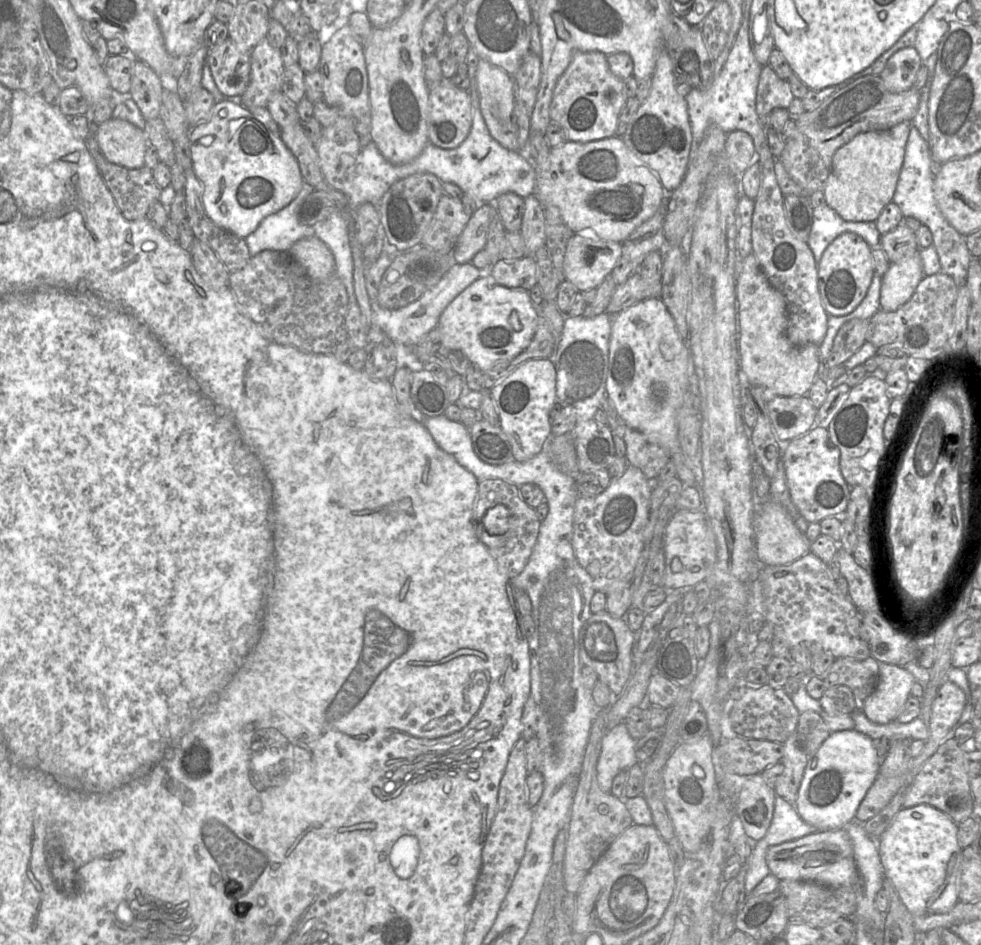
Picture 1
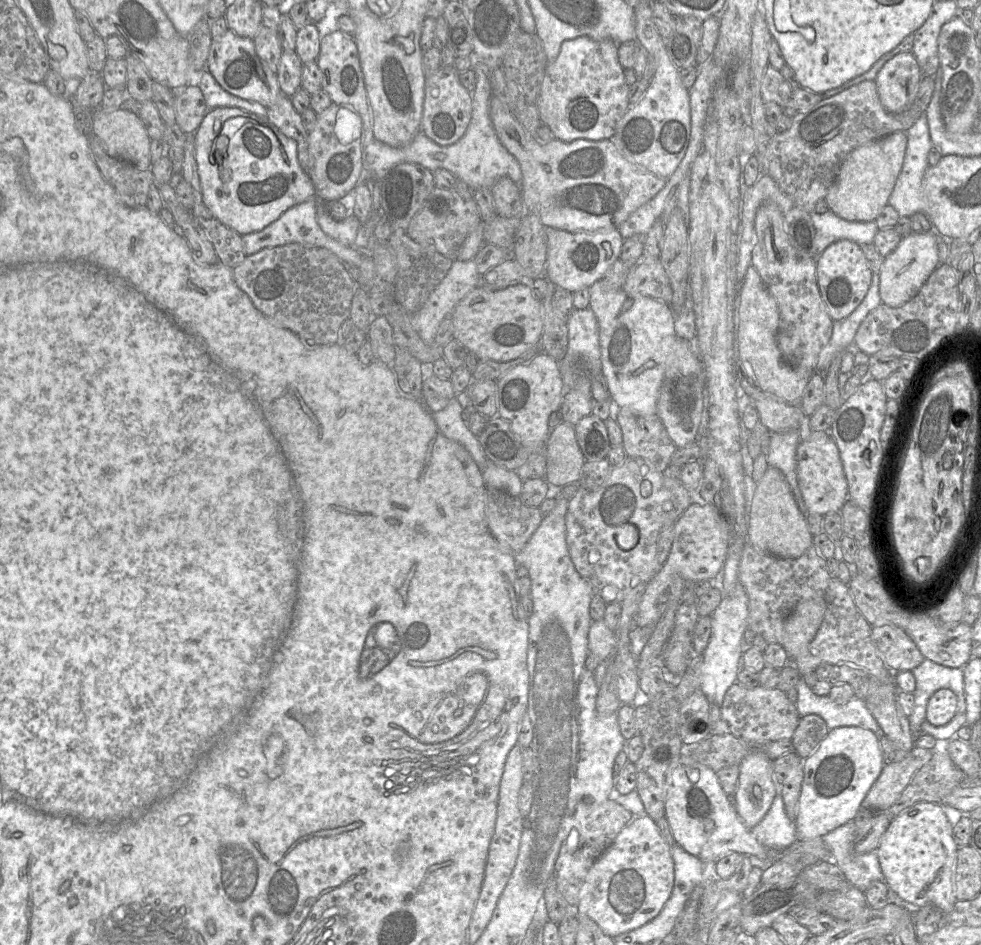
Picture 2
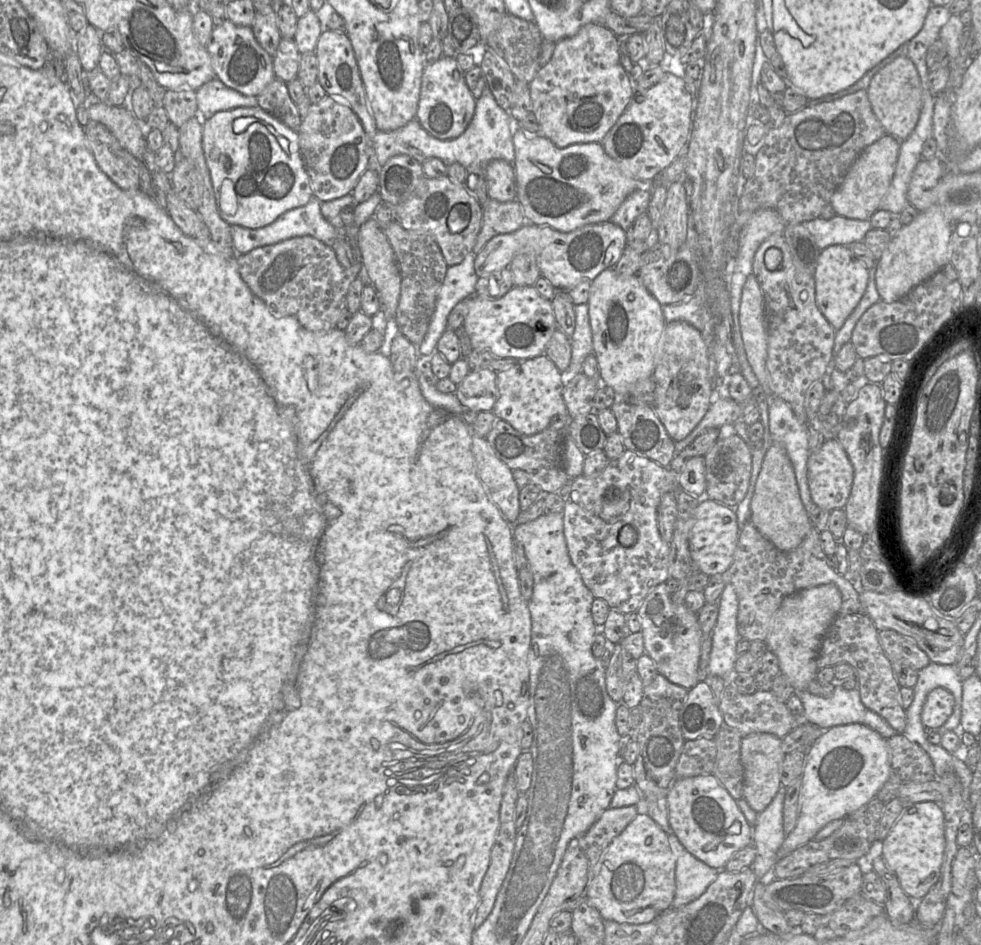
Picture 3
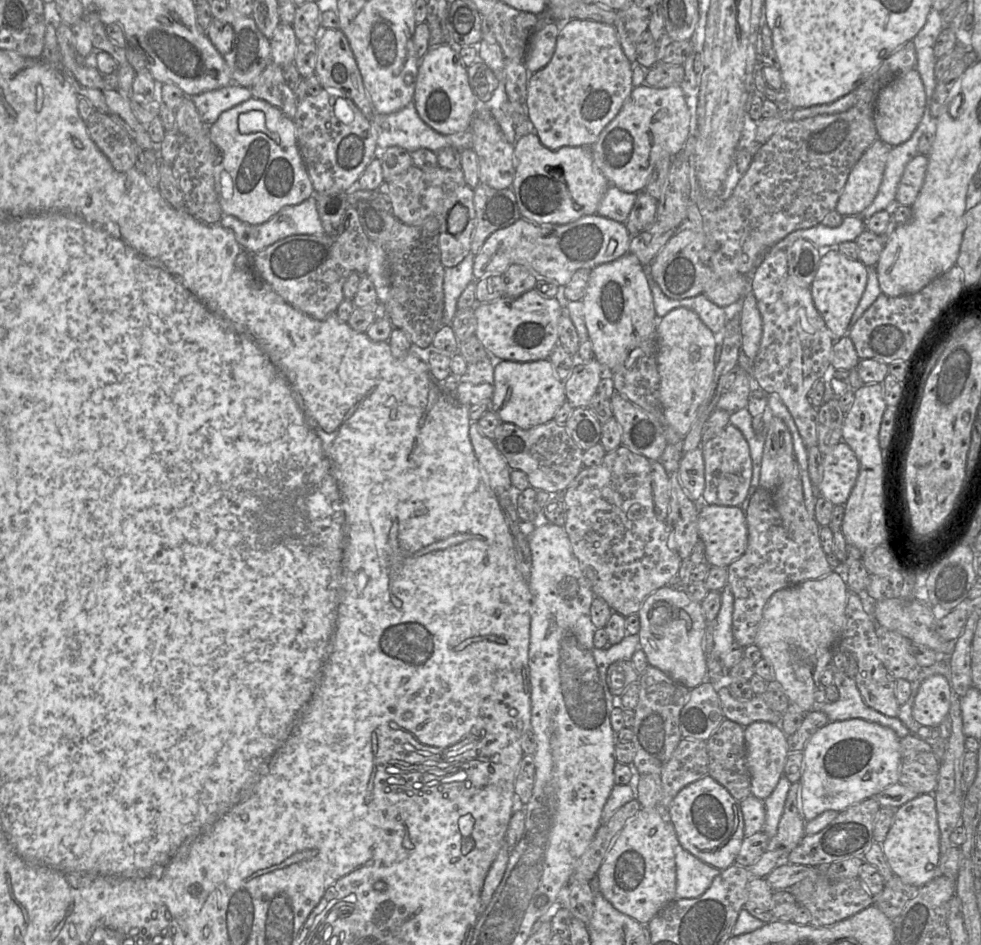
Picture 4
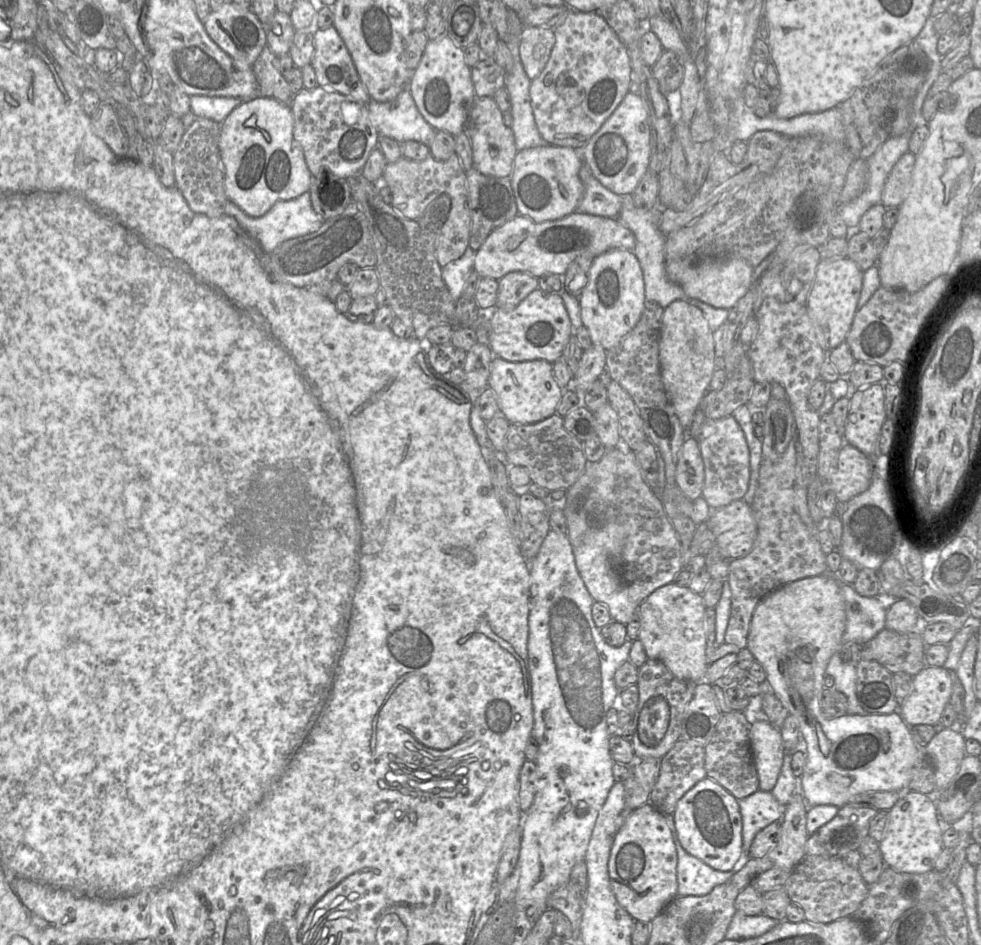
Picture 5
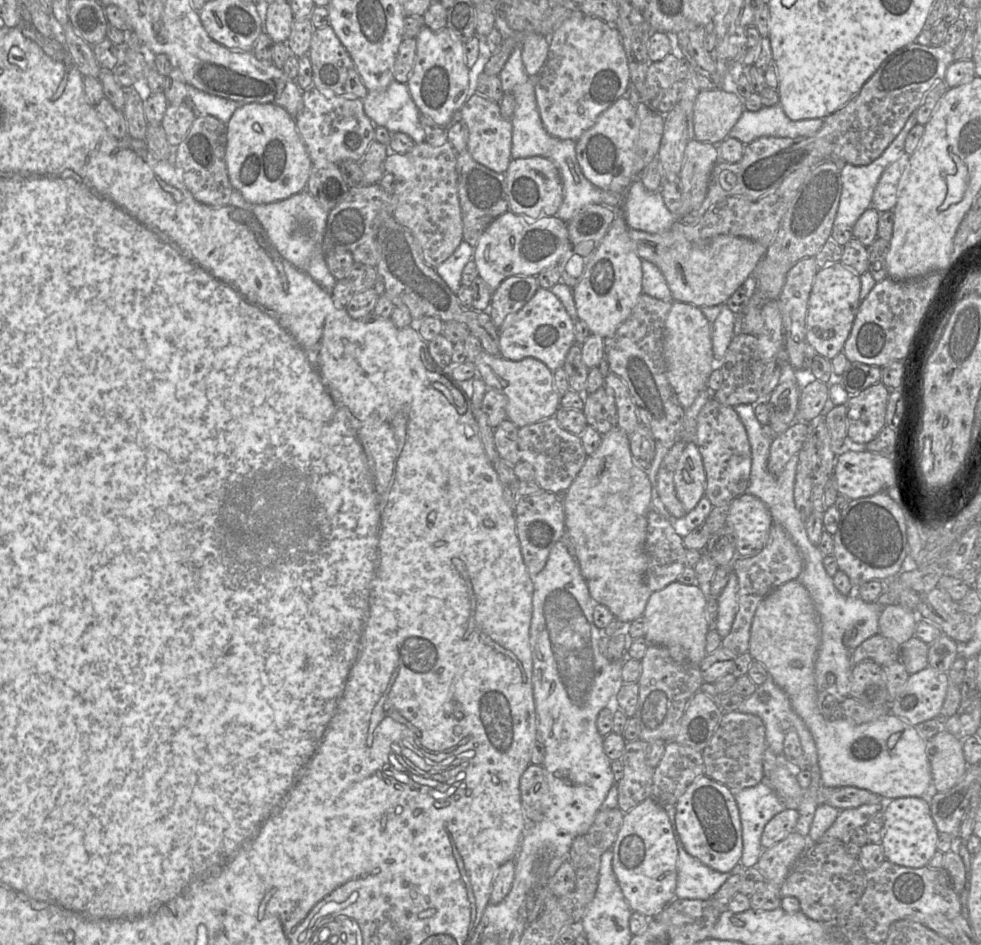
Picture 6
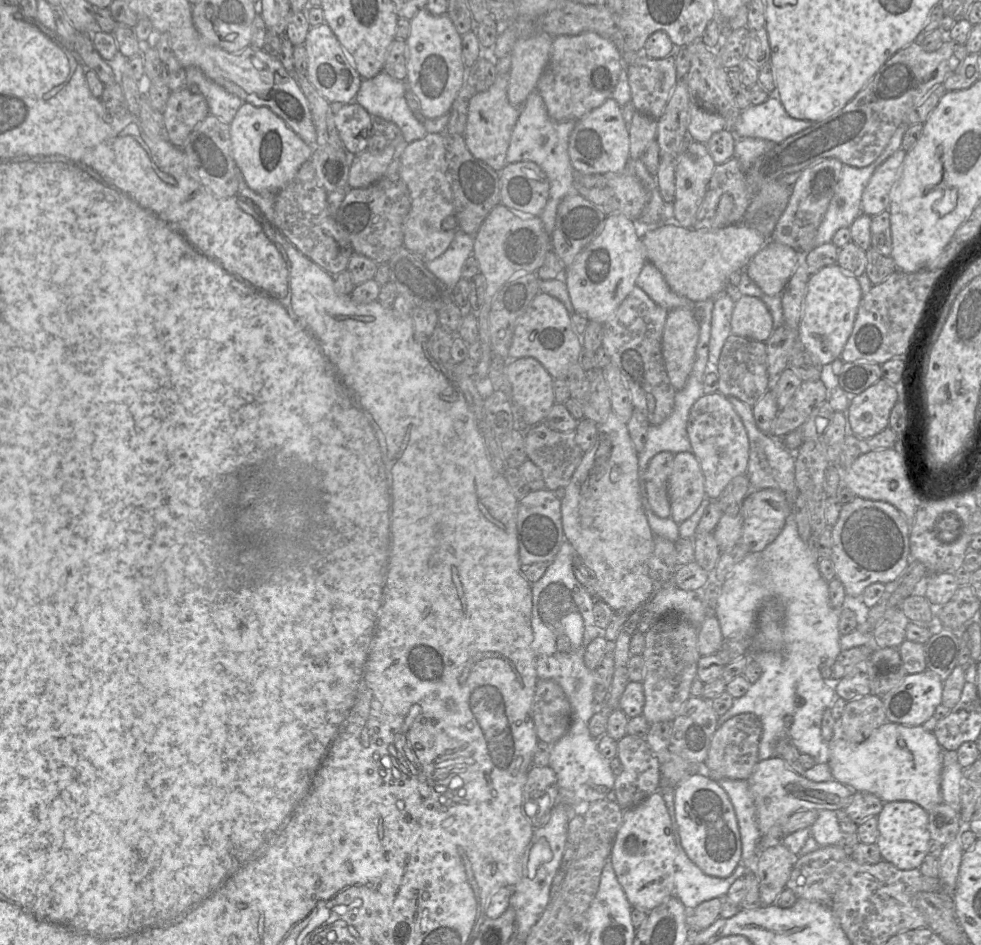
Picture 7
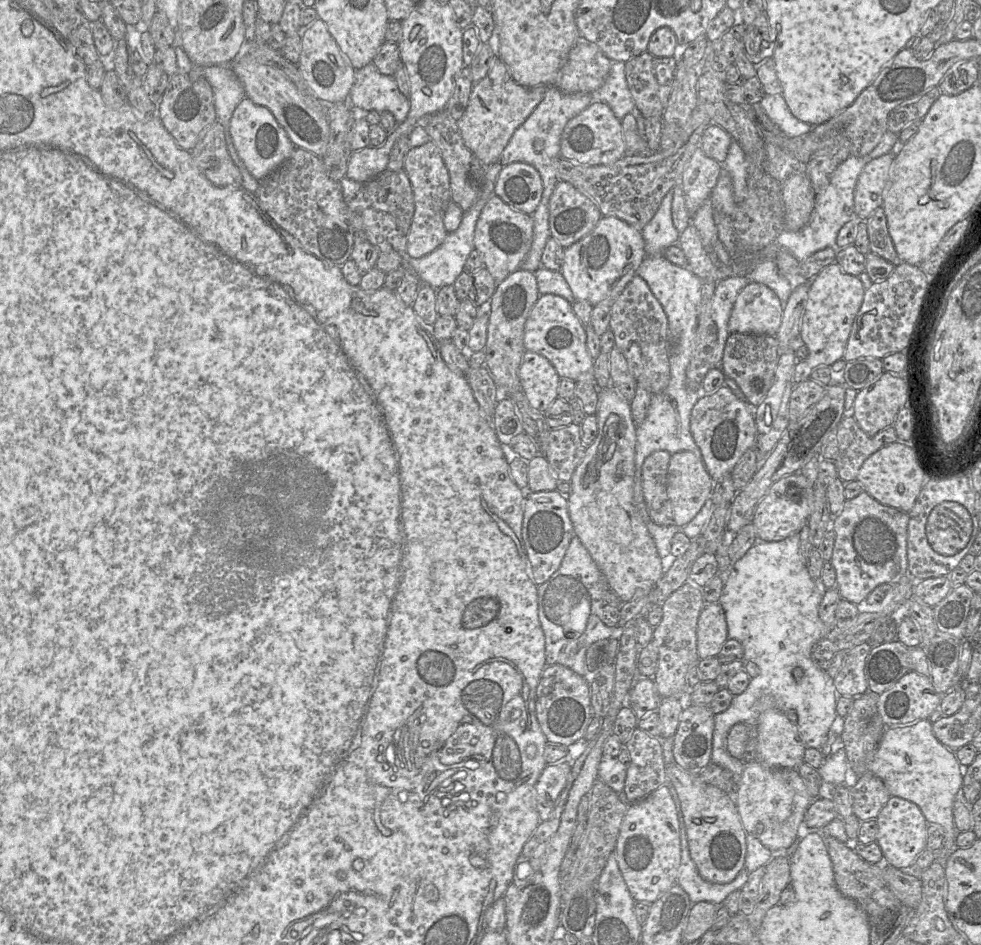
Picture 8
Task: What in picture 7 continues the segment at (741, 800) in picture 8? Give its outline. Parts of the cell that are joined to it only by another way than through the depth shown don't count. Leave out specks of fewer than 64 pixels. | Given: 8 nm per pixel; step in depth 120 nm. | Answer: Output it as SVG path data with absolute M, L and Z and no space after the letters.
M780 756L759 760L747 779L756 808L759 830L765 835L770 828L799 810L840 810L851 802L854 791L836 781L814 782L793 771Z

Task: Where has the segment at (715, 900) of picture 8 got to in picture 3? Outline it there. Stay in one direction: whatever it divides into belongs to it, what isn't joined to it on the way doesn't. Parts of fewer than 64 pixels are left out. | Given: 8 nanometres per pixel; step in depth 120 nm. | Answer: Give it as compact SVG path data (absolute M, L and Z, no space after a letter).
M673 832L668 834L675 856L675 895L672 908L678 908L698 898L716 879L719 870L709 867L690 854Z

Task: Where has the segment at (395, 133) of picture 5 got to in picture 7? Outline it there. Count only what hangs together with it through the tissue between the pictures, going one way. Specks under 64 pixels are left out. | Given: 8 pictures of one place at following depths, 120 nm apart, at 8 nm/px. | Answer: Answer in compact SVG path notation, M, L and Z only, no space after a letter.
M384 71L362 79L354 101L371 116L379 116L395 123L406 143L423 138L427 131L409 108L406 98L406 80L398 80Z

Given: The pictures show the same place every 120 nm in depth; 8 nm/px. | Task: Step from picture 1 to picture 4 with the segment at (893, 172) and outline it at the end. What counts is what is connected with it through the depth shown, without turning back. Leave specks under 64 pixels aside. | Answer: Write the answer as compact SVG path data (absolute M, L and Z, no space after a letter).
M877 138L854 165L836 205L836 211L843 217L859 215L874 201L890 148Z

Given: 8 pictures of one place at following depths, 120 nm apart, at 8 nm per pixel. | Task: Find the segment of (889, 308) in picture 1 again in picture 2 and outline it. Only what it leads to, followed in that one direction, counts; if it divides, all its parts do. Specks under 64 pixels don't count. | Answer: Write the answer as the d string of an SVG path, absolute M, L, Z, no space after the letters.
M933 226L932 229L926 233L918 234L912 232L911 234L902 237L902 240L896 249L884 258L879 272L879 294L883 304L891 308L903 306L918 293L931 273L939 266L940 263L937 247L937 234L938 233L934 230Z

